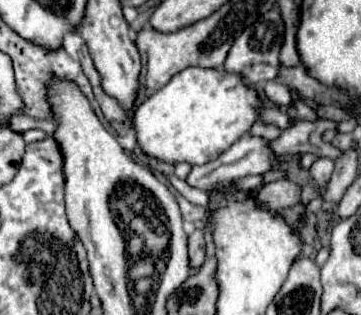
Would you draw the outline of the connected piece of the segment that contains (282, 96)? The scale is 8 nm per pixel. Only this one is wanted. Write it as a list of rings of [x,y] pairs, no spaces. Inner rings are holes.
[[[267,81],[263,89],[265,89],[267,97],[269,97],[273,103],[277,103],[277,105],[291,105],[289,89],[287,89],[283,83],[279,83],[279,81]]]

